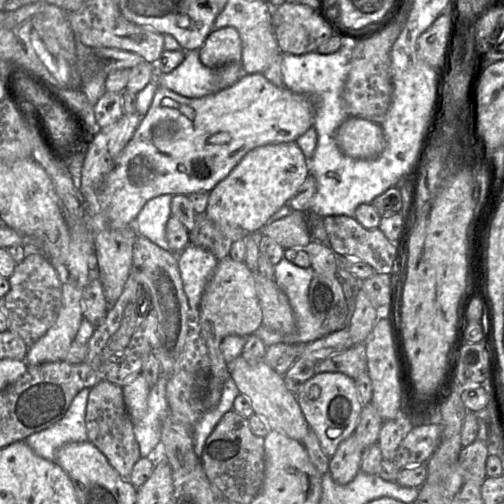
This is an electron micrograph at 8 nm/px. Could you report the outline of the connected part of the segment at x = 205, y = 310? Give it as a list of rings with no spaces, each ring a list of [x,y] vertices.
[[[228,255],[219,260],[203,292],[199,305],[198,326],[208,348],[210,377],[218,378],[223,384],[230,377],[220,344],[229,335],[249,336],[262,325],[262,311],[256,292],[254,273],[245,261],[235,261]]]

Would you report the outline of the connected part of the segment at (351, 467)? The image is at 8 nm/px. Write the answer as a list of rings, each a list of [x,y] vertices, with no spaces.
[[[354,434],[339,445],[336,453],[330,457],[328,469],[337,484],[345,485],[355,478],[360,471],[363,450]]]

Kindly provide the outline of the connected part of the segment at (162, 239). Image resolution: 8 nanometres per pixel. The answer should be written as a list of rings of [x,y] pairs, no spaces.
[[[164,194],[150,199],[134,221],[137,235],[148,238],[159,247],[170,250],[166,239],[166,225],[171,217],[173,195]]]

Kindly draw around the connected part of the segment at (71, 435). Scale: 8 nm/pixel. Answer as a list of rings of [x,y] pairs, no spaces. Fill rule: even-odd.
[[[89,388],[82,389],[58,422],[25,439],[36,455],[55,462],[59,448],[68,443],[88,440],[85,414],[89,392]]]

